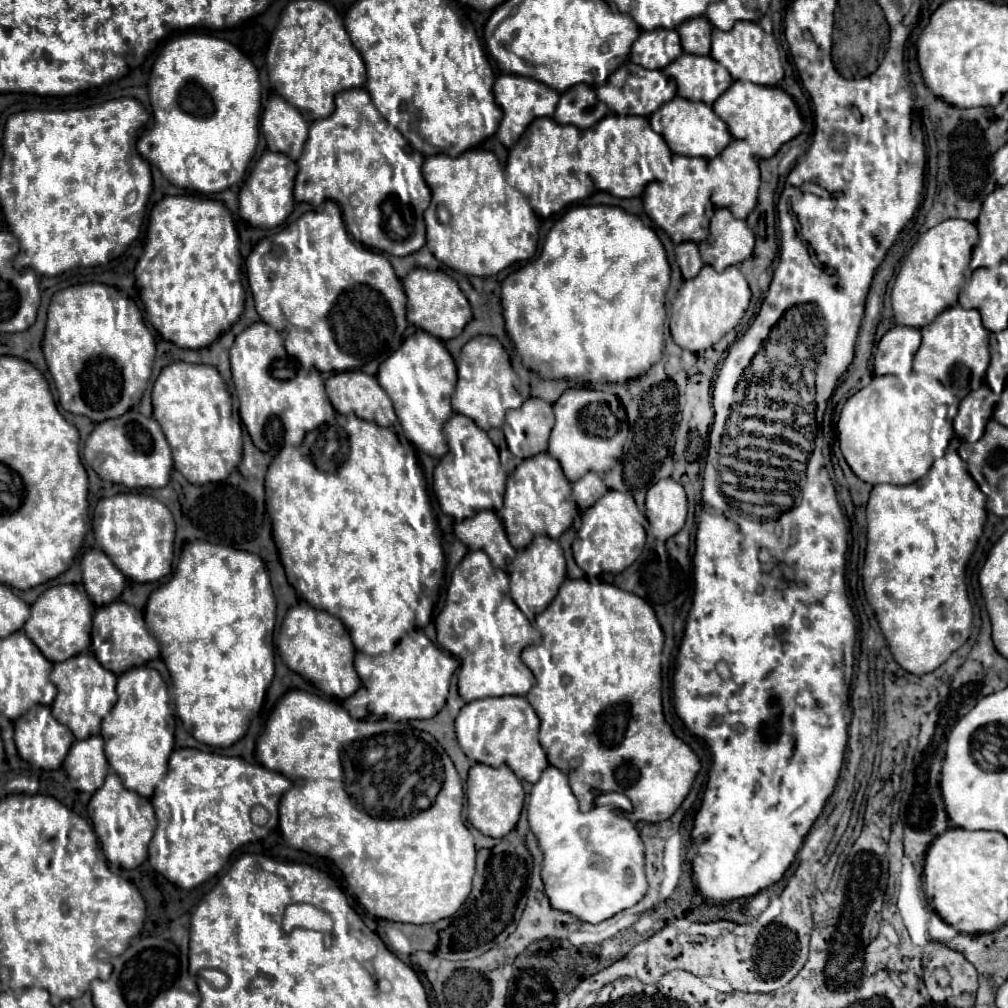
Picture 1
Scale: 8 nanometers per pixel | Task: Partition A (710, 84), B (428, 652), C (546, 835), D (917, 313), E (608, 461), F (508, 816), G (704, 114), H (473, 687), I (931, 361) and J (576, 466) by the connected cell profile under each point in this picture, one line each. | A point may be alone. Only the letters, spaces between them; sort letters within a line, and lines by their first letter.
A
B
C
D
E J
F
G
H
I

